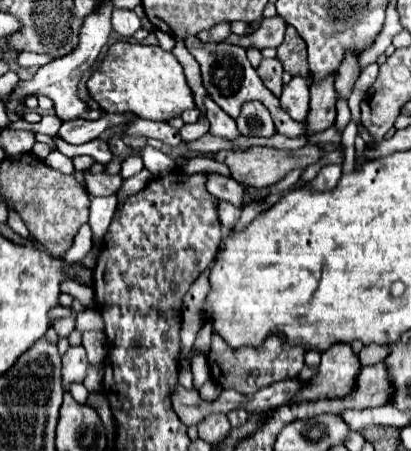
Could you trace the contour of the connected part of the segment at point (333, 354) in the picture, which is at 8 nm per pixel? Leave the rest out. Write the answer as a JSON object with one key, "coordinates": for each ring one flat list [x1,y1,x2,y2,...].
{"coordinates":[[335,343,323,357,317,375,301,389,289,403,317,401,317,399,341,399,353,393,361,363,353,353,351,345]]}

